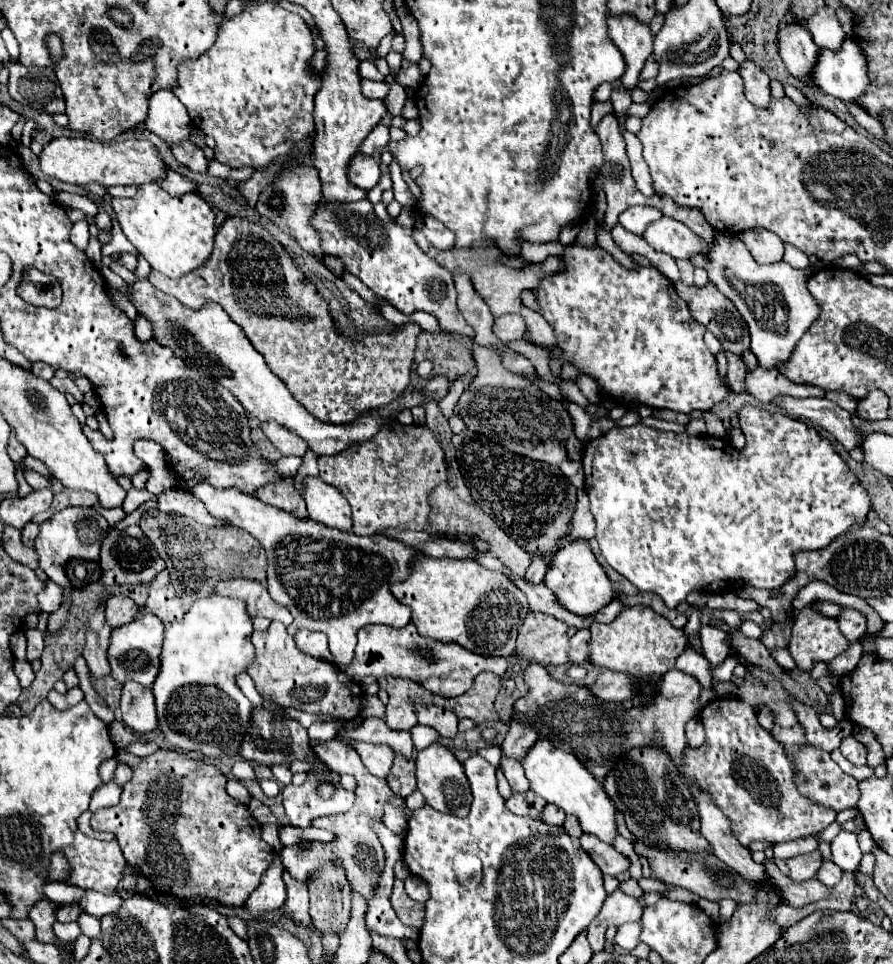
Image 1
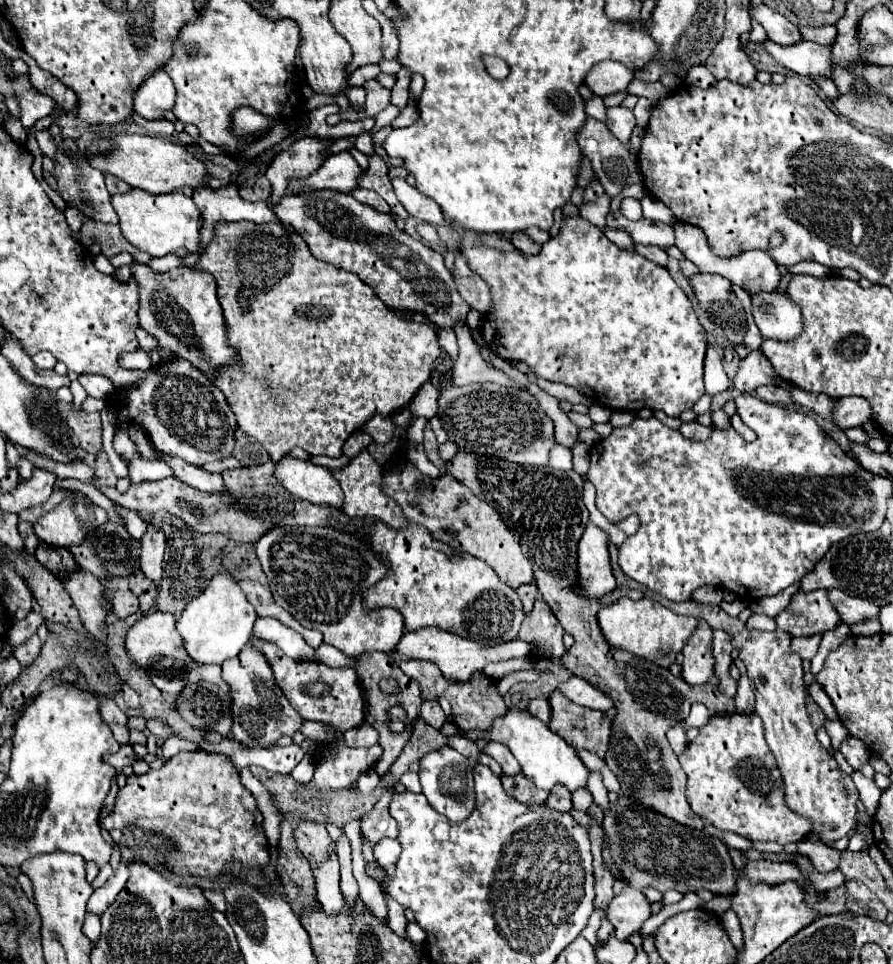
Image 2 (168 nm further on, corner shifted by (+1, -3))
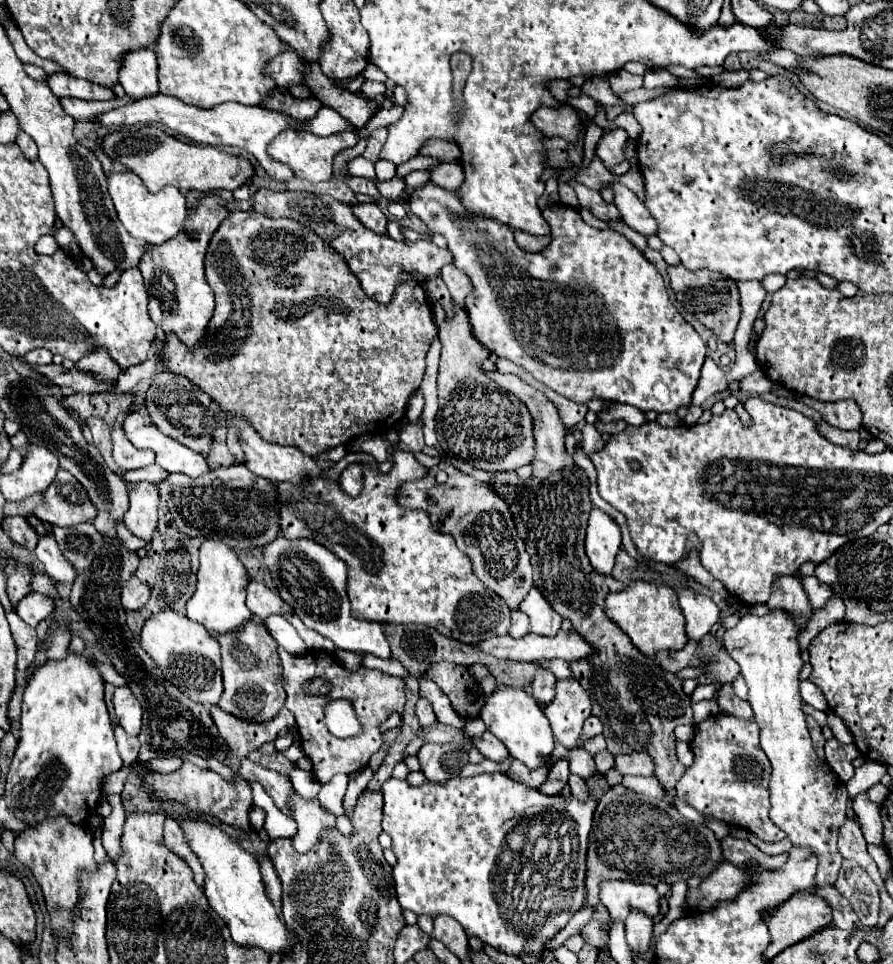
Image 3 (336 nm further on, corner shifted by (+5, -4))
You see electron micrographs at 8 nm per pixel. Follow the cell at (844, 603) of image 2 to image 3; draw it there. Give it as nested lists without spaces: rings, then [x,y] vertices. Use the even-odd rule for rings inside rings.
[[[807,576],[801,580],[807,596],[809,596],[809,602],[811,606],[817,610],[817,608],[823,608],[827,604],[827,600],[835,594],[833,588],[829,588],[827,584],[821,584],[815,576]]]

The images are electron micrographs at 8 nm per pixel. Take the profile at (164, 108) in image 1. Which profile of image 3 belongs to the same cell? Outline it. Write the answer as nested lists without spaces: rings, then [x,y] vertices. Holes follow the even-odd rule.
[[[139,48],[125,54],[121,64],[119,82],[125,88],[125,94],[133,100],[159,94],[157,82],[157,60],[151,48]]]

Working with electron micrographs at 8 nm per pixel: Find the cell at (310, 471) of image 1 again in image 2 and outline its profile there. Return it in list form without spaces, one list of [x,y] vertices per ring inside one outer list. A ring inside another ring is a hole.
[[[366,433],[352,434],[343,445],[343,455],[350,459],[356,457],[366,446],[372,442],[372,438]]]

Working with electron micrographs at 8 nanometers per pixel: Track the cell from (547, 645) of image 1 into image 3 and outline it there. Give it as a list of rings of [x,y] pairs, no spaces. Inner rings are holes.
[[[533,588],[521,602],[521,610],[531,618],[529,632],[541,636],[555,636],[561,630],[561,616],[547,604],[543,594]]]

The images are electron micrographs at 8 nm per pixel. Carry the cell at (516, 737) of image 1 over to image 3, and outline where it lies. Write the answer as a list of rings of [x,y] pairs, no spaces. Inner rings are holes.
[[[539,670],[533,684],[531,684],[531,692],[533,692],[533,698],[541,704],[541,706],[547,706],[553,696],[555,696],[555,682],[557,678],[549,672],[549,670]]]

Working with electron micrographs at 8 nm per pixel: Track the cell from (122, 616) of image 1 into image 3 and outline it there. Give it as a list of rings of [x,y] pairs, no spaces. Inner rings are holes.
[[[131,576],[123,584],[121,604],[123,604],[125,610],[139,610],[149,600],[149,594],[151,594],[151,590],[141,580],[137,580],[135,576]]]

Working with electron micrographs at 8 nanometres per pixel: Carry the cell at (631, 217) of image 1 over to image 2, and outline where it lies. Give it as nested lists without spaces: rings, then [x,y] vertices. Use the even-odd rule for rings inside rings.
[[[651,195],[643,197],[643,199],[641,199],[641,205],[643,205],[643,217],[653,219],[653,221],[663,221],[663,223],[669,223],[669,225],[675,223],[671,211],[669,211],[661,201],[653,199]]]

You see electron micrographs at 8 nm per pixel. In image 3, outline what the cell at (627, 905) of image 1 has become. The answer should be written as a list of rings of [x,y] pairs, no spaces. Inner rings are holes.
[[[621,880],[603,882],[599,898],[611,920],[625,922],[625,916],[629,916],[631,910],[641,910],[647,916],[659,914],[659,894],[655,886],[649,884],[629,884]]]

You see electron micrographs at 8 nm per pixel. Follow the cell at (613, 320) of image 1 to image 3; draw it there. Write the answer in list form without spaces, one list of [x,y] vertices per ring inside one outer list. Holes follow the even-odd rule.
[[[427,182],[421,188],[417,188],[411,194],[409,210],[415,216],[419,216],[429,226],[431,232],[439,232],[439,234],[445,236],[447,248],[453,254],[453,264],[471,278],[473,292],[469,294],[469,298],[465,302],[465,310],[469,312],[469,324],[471,324],[471,330],[473,330],[475,338],[489,352],[497,354],[499,358],[507,358],[507,360],[523,366],[539,382],[547,384],[551,390],[555,390],[557,394],[565,396],[567,400],[573,400],[573,402],[579,402],[579,404],[583,404],[583,402],[587,402],[591,398],[603,398],[607,402],[623,402],[623,404],[631,404],[631,406],[635,406],[635,408],[639,408],[643,412],[655,410],[659,414],[661,412],[675,414],[679,406],[689,406],[691,404],[691,396],[693,396],[693,390],[695,390],[695,386],[699,382],[699,372],[701,372],[701,366],[703,366],[703,360],[705,360],[705,354],[707,354],[707,344],[701,340],[701,336],[695,332],[695,328],[689,322],[685,322],[685,318],[671,304],[669,294],[667,294],[667,286],[663,282],[663,276],[657,272],[657,268],[623,234],[619,234],[619,232],[615,232],[611,228],[607,228],[607,230],[591,228],[581,220],[577,210],[573,210],[567,204],[557,202],[557,204],[549,204],[547,210],[545,210],[545,220],[551,226],[551,244],[545,250],[537,252],[537,254],[529,254],[529,252],[523,252],[515,244],[511,228],[467,212],[453,192],[447,192],[447,190],[435,186],[431,182]]]

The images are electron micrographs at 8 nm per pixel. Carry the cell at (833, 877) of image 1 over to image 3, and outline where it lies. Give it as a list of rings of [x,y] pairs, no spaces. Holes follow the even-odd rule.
[[[727,836],[721,842],[721,848],[723,848],[723,860],[737,866],[749,866],[753,862],[753,864],[761,864],[763,868],[777,870],[777,868],[783,868],[785,860],[789,858],[787,852],[777,856],[767,856],[759,848],[755,848],[749,840],[737,840],[733,836]]]

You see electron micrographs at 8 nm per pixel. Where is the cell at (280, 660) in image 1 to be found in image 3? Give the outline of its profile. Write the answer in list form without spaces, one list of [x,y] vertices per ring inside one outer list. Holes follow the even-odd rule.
[[[279,648],[279,658],[283,664],[283,688],[287,692],[285,706],[297,720],[297,730],[301,736],[301,746],[313,762],[313,774],[319,782],[329,782],[335,774],[353,774],[365,768],[371,756],[376,753],[383,740],[379,724],[385,722],[393,712],[401,714],[405,708],[405,682],[403,678],[389,676],[379,670],[361,668],[359,672],[349,672],[335,662],[327,652],[309,650],[305,656],[291,656]],[[329,700],[349,700],[353,702],[357,720],[363,726],[359,738],[335,738],[325,724],[325,704]]]

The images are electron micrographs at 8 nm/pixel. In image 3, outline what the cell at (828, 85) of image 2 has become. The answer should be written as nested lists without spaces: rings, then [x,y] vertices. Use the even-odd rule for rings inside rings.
[[[775,50],[771,54],[763,54],[765,60],[771,60],[773,64],[785,68],[785,70],[791,70],[791,68],[803,68],[797,54],[791,52],[791,50]]]

